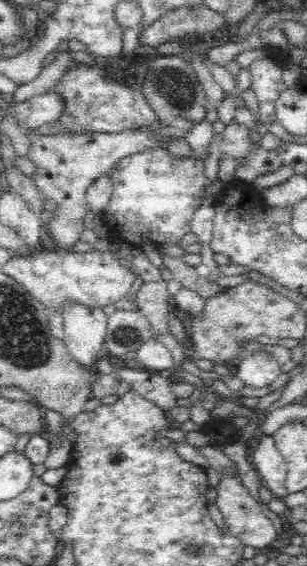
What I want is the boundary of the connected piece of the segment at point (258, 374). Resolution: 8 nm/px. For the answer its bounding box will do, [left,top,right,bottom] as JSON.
[234,351,281,389]

